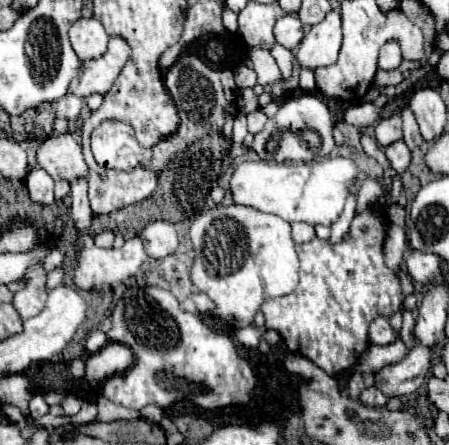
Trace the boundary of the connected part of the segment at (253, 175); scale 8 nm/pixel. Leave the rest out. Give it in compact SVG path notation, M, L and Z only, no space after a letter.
M342 156L310 164L292 162L278 164L272 160L242 162L240 166L236 166L230 178L230 194L234 204L252 206L256 210L276 214L286 222L330 226L342 214L346 194L352 190L356 176L358 176L356 164Z

